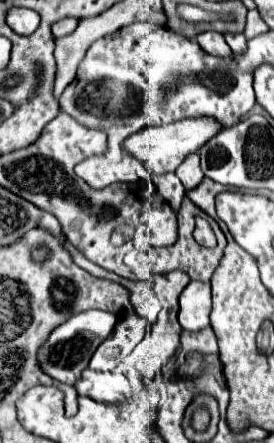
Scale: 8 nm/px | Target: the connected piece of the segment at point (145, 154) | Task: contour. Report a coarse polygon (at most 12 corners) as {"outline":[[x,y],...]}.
{"outline":[[213,116],[143,128],[123,146],[151,174],[175,172],[221,128]]}

